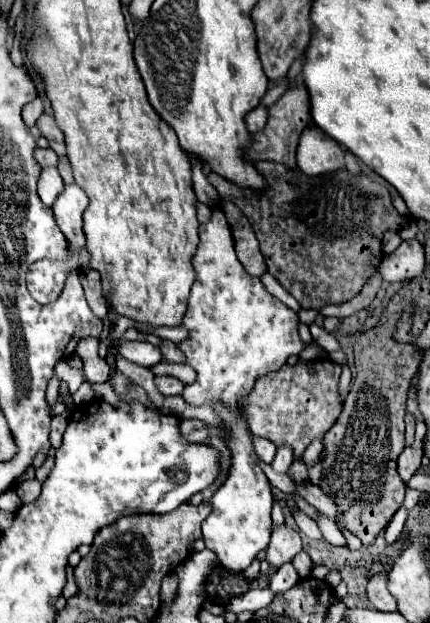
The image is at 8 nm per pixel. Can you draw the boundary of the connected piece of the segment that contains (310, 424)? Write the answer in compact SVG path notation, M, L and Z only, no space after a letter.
M315 359L295 367L285 365L279 371L259 377L249 399L243 403L253 435L269 439L275 447L289 445L293 449L293 457L301 459L307 445L321 439L341 415L339 375L341 365L329 359Z

